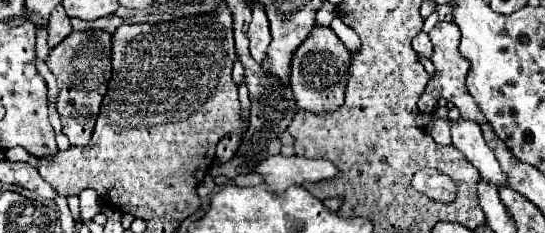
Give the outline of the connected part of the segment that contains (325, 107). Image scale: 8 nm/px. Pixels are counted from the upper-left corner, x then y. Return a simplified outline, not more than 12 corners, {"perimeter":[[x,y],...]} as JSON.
{"perimeter":[[315,26],[291,58],[301,110],[343,104],[351,52]]}

